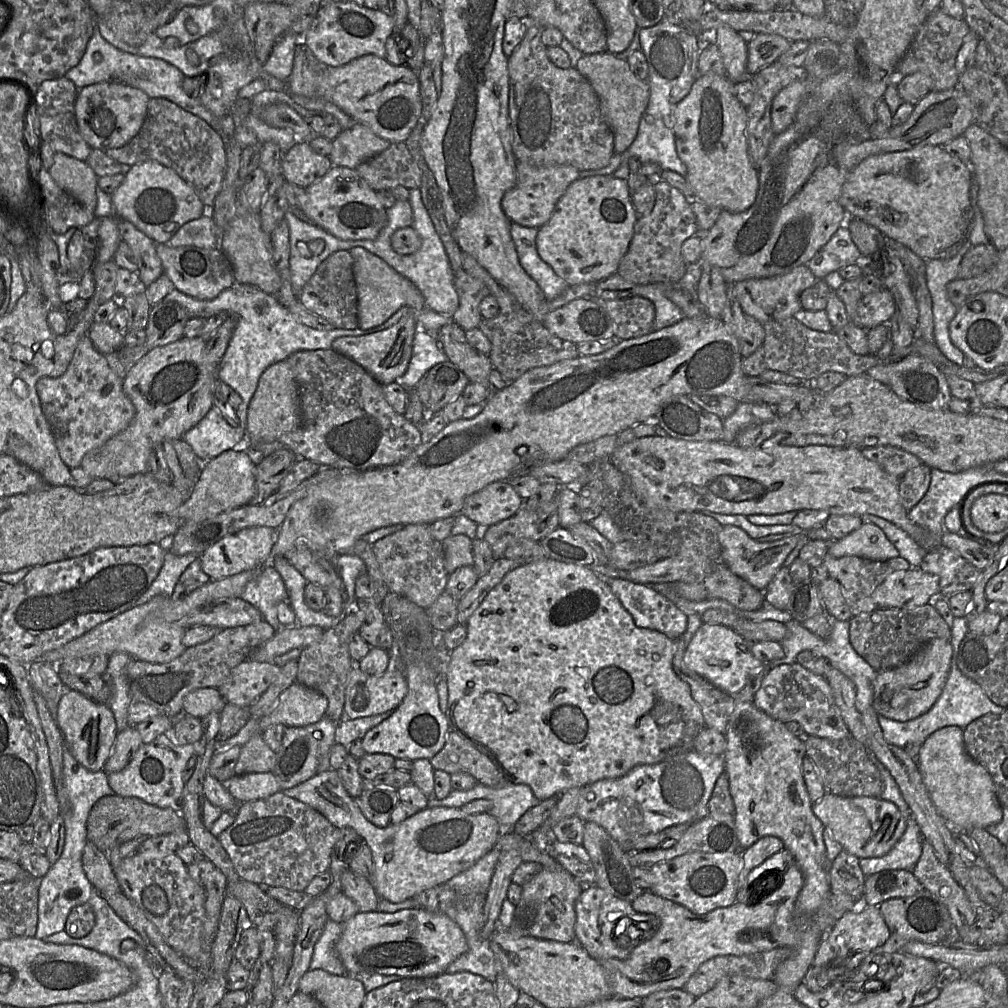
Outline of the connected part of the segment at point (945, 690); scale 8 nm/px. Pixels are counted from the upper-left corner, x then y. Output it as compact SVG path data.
M954 617L950 639L952 656L948 675L939 697L926 713L905 722L894 721L878 715L878 723L886 742L900 748L904 748L911 743L923 744L927 737L941 728L958 726L964 729L972 721L982 716L987 714L1001 714L1005 711L1005 708L994 704L986 696L982 688L976 682L963 675L957 667L956 659L959 646L968 632L967 618Z

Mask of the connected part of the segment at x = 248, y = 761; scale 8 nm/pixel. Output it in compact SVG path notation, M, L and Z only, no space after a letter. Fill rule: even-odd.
M259 732L241 747L235 774L272 772L275 759L275 752L265 743Z

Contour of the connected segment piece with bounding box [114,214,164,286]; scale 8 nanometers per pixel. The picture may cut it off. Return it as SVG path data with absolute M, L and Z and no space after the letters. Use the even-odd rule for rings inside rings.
M114 214L122 239L133 251L138 265L138 275L145 286L149 286L163 273L161 261L156 252L156 242L137 229L131 222Z

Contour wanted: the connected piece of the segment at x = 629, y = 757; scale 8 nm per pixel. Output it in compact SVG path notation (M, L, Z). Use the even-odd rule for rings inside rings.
M548 558L519 566L507 573L501 582L486 595L465 625L467 628L465 641L447 655L447 718L449 720L450 729L457 732L464 739L470 740L480 752L487 755L509 782L528 785L532 789L535 797L540 801L551 798L554 795L561 795L563 792L573 787L584 787L602 779L620 778L637 766L657 764L676 754L694 750L693 744L696 736L706 727L701 708L693 699L689 685L681 680L673 669L674 640L659 631L636 626L631 614L623 607L617 596L612 592L608 581L600 576L593 568L564 563Z

